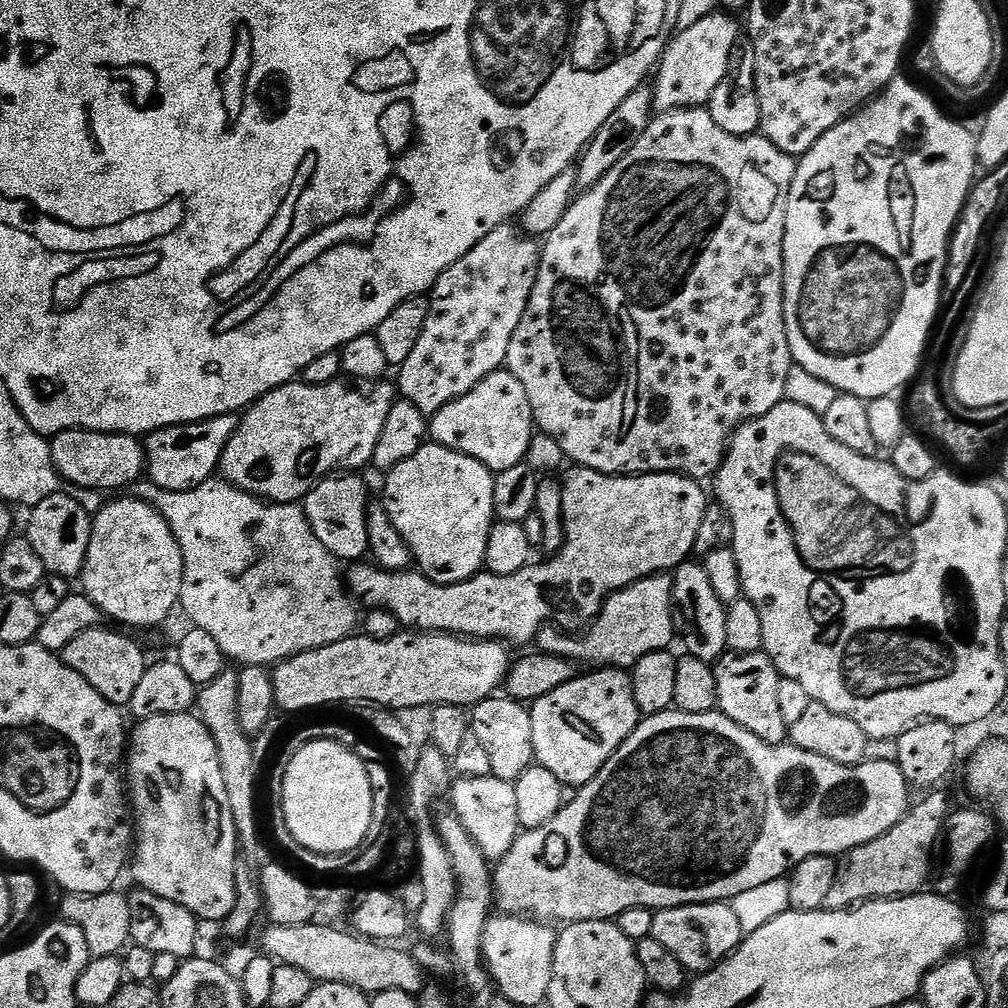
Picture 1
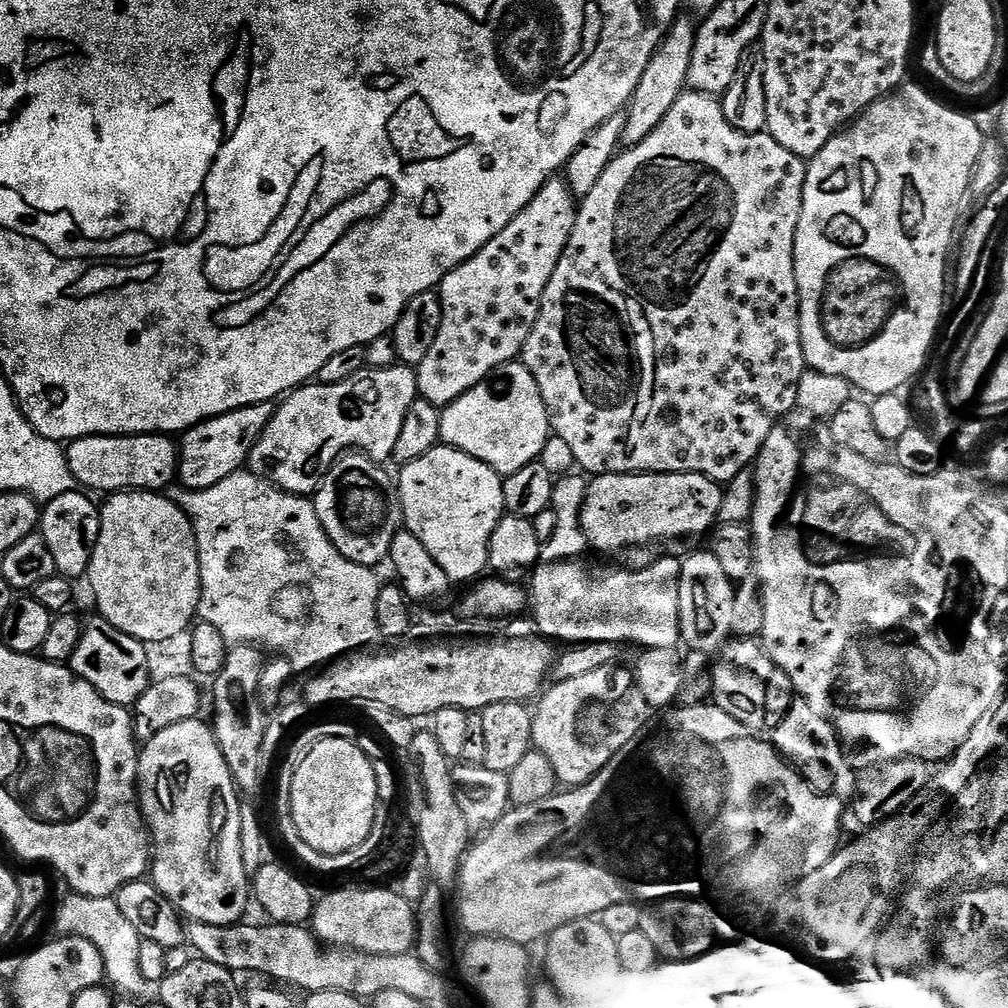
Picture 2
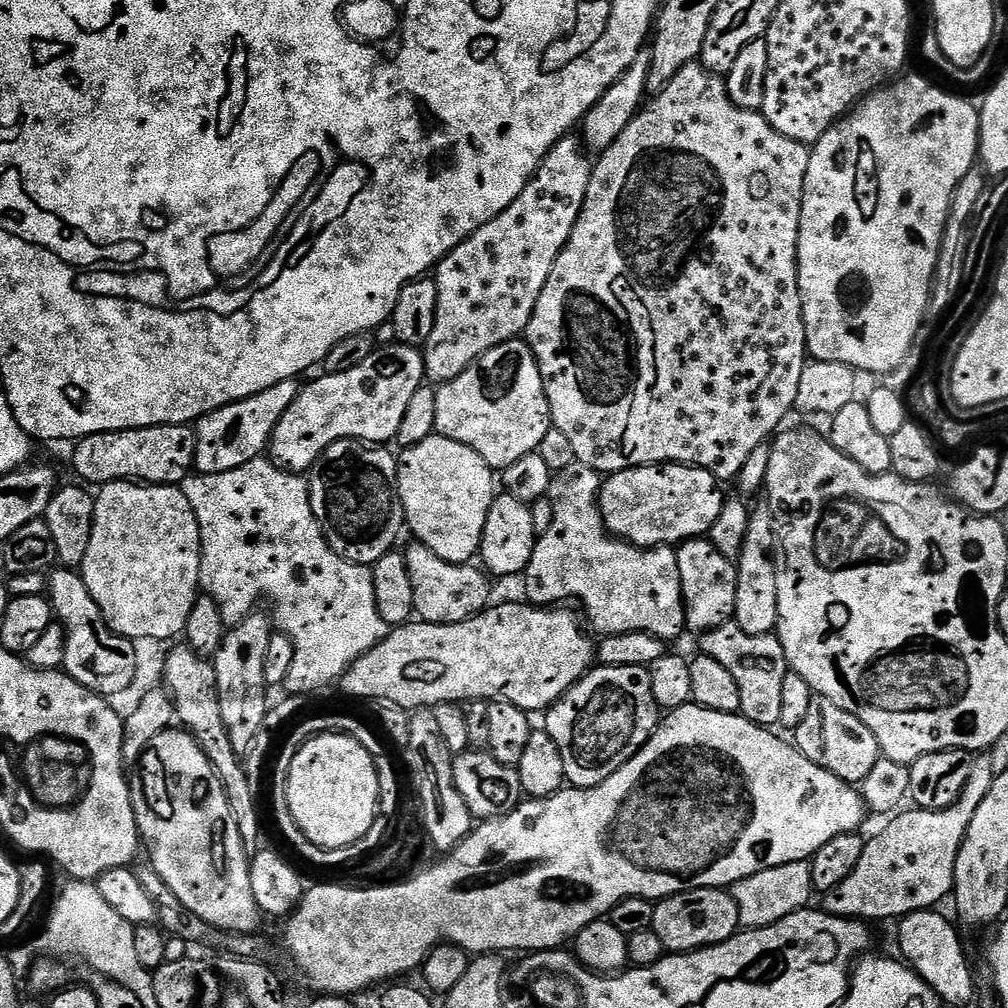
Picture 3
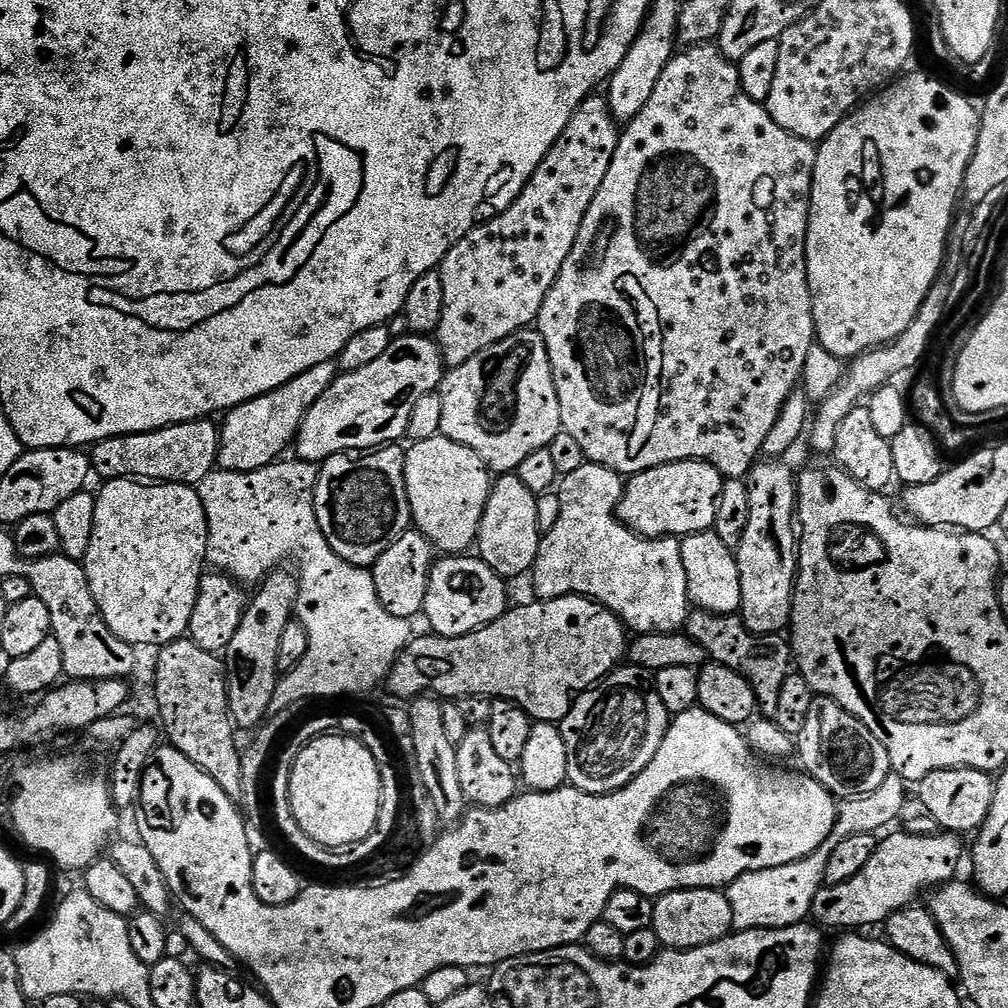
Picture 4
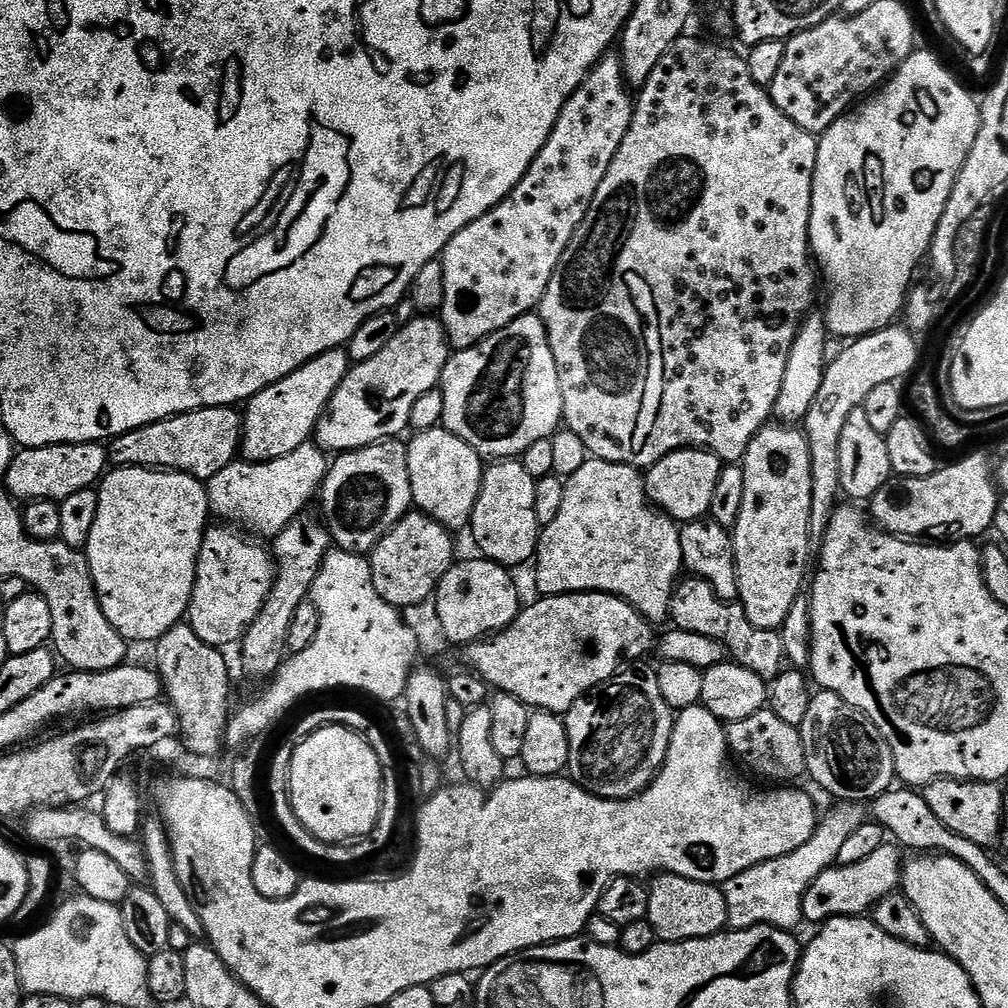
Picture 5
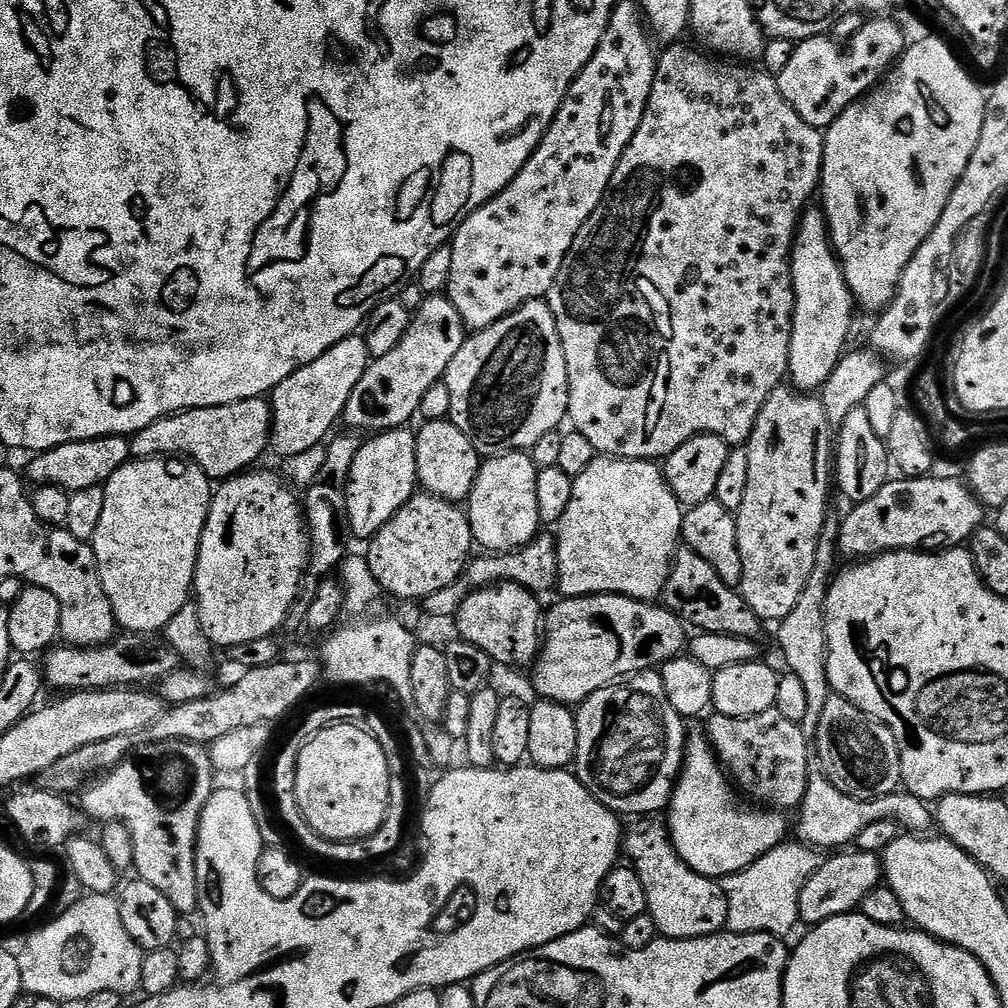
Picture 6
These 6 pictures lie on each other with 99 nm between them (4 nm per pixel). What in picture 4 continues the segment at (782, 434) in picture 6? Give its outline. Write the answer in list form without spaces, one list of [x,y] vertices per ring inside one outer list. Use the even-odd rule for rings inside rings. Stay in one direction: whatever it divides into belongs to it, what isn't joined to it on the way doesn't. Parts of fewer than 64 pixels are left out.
[[[764,458],[753,464],[746,479],[750,492],[750,522],[746,522],[746,534],[742,534],[740,547],[734,552],[742,578],[742,602],[738,615],[754,634],[775,636],[783,633],[792,619],[792,592],[796,588],[798,567],[798,528],[794,523],[797,519],[797,477],[794,472],[792,476],[791,470],[779,459]]]

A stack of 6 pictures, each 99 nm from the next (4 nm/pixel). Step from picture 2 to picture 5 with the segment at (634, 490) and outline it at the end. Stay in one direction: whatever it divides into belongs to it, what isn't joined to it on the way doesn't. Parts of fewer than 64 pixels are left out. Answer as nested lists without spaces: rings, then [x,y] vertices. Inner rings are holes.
[[[679,448],[677,452],[666,454],[666,458],[643,473],[648,502],[677,522],[707,517],[712,510],[714,486],[718,486],[721,467],[722,461],[707,450]]]

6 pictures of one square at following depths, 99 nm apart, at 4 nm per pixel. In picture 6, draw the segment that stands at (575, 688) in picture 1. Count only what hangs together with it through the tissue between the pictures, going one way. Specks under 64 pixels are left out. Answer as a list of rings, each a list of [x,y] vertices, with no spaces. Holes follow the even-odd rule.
[[[659,671],[641,672],[631,682],[613,682],[605,688],[599,688],[584,699],[575,713],[578,750],[574,774],[584,783],[588,793],[595,796],[599,804],[606,805],[611,812],[625,817],[632,816],[628,818],[644,818],[649,814],[663,813],[672,798],[672,791],[676,789],[680,770],[684,767],[686,720],[678,714],[678,710],[674,710],[674,706],[670,706],[670,698],[666,698]]]

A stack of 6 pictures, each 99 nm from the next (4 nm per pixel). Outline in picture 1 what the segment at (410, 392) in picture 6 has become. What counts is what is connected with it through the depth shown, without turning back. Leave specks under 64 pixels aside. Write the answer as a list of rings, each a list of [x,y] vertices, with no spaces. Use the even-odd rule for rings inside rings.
[[[293,382],[275,388],[251,405],[239,417],[236,432],[230,438],[226,450],[220,459],[219,475],[233,484],[274,504],[294,504],[337,470],[364,470],[372,462],[374,446],[382,435],[382,426],[386,426],[386,417],[396,405],[398,388],[395,383],[376,382],[368,393],[359,392],[351,383],[305,384]]]

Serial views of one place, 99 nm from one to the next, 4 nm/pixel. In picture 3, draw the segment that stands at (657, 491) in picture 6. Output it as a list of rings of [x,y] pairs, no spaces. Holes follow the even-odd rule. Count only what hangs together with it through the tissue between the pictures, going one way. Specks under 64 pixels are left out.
[[[579,462],[571,464],[570,466],[566,466],[566,470],[562,470],[561,472],[555,473],[552,477],[552,485],[550,486],[550,490],[548,491],[547,499],[551,500],[552,505],[554,506],[554,518],[550,522],[550,530],[546,530],[545,532],[539,533],[538,539],[536,541],[536,545],[534,546],[534,554],[530,558],[530,562],[528,563],[528,569],[522,573],[522,581],[524,580],[524,592],[526,595],[527,603],[533,606],[556,606],[561,602],[572,602],[568,600],[576,599],[580,600],[580,604],[584,607],[583,615],[586,617],[588,615],[588,620],[593,624],[594,627],[600,631],[600,634],[604,636],[613,636],[614,634],[622,634],[623,632],[645,632],[646,634],[654,634],[658,639],[663,640],[665,642],[671,642],[672,639],[675,638],[676,635],[681,631],[682,633],[685,631],[686,625],[684,622],[684,595],[682,594],[682,582],[680,581],[680,571],[678,570],[678,558],[676,557],[676,548],[672,546],[665,546],[663,548],[635,548],[633,544],[626,544],[623,540],[615,539],[611,532],[608,531],[607,528],[604,527],[604,519],[602,518],[602,514],[600,513],[600,486],[602,483],[601,473],[595,472],[590,466],[586,466],[585,464],[581,464]],[[556,544],[572,544],[568,548],[568,552],[564,552],[561,556],[556,556]]]

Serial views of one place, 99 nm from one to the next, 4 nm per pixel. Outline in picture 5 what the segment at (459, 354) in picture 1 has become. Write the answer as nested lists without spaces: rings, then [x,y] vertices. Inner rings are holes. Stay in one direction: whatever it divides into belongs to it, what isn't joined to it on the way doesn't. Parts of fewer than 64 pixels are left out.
[[[606,54],[597,62],[578,90],[574,90],[566,106],[562,106],[550,138],[507,200],[491,208],[482,218],[470,222],[470,226],[454,234],[452,241],[444,247],[442,319],[453,349],[474,346],[490,334],[510,326],[510,322],[539,309],[540,299],[546,294],[546,286],[550,286],[550,278],[554,278],[554,270],[566,246],[574,238],[598,186],[602,186],[602,178],[606,178],[610,162],[614,162],[614,154],[618,154],[618,146],[622,146],[622,138],[626,138],[630,130],[634,100],[628,97],[630,85],[624,78],[621,57],[612,55]]]

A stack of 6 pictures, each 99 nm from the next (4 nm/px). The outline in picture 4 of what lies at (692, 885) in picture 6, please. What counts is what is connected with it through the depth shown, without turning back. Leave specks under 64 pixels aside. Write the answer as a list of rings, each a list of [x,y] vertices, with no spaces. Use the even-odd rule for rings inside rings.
[[[676,888],[655,901],[651,928],[668,950],[706,946],[733,931],[730,902],[723,891],[714,888]]]

